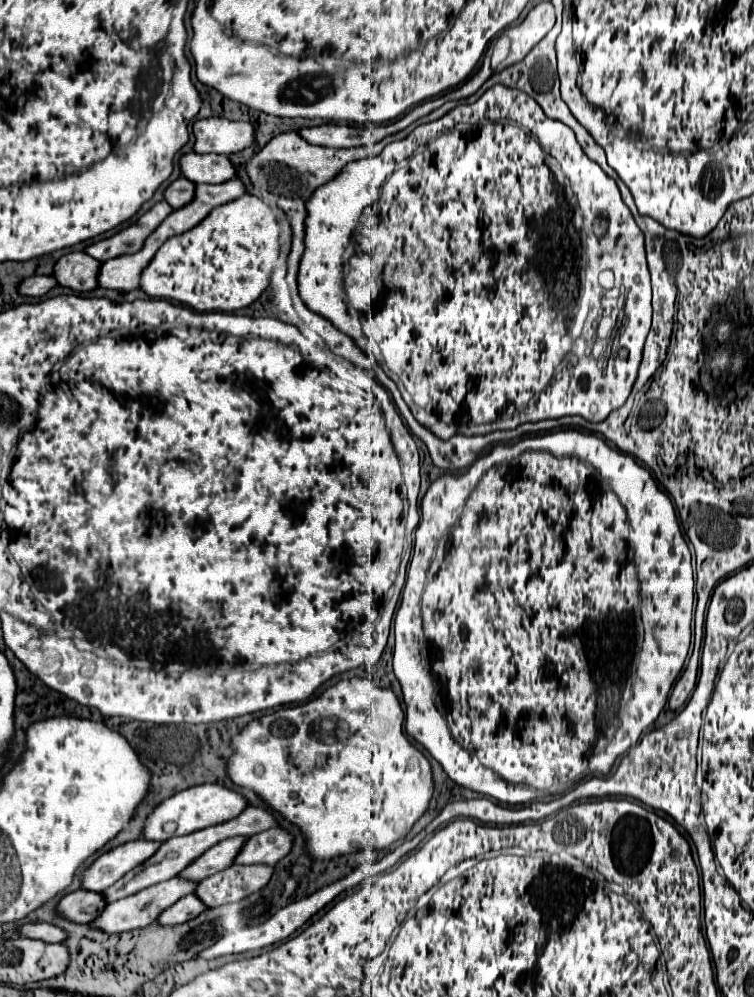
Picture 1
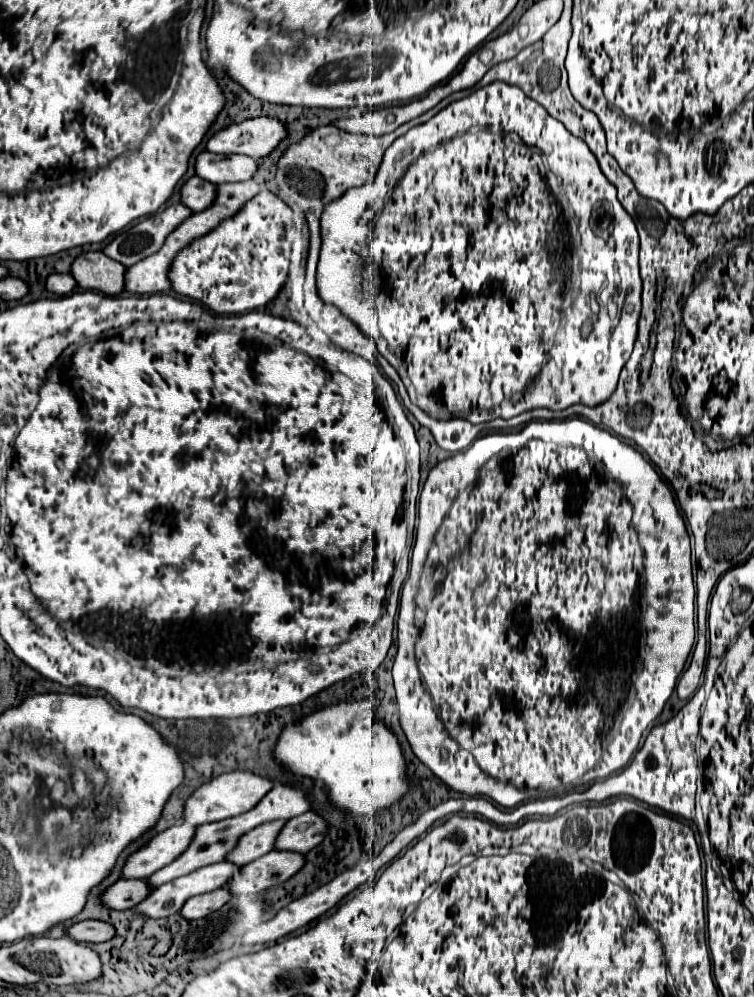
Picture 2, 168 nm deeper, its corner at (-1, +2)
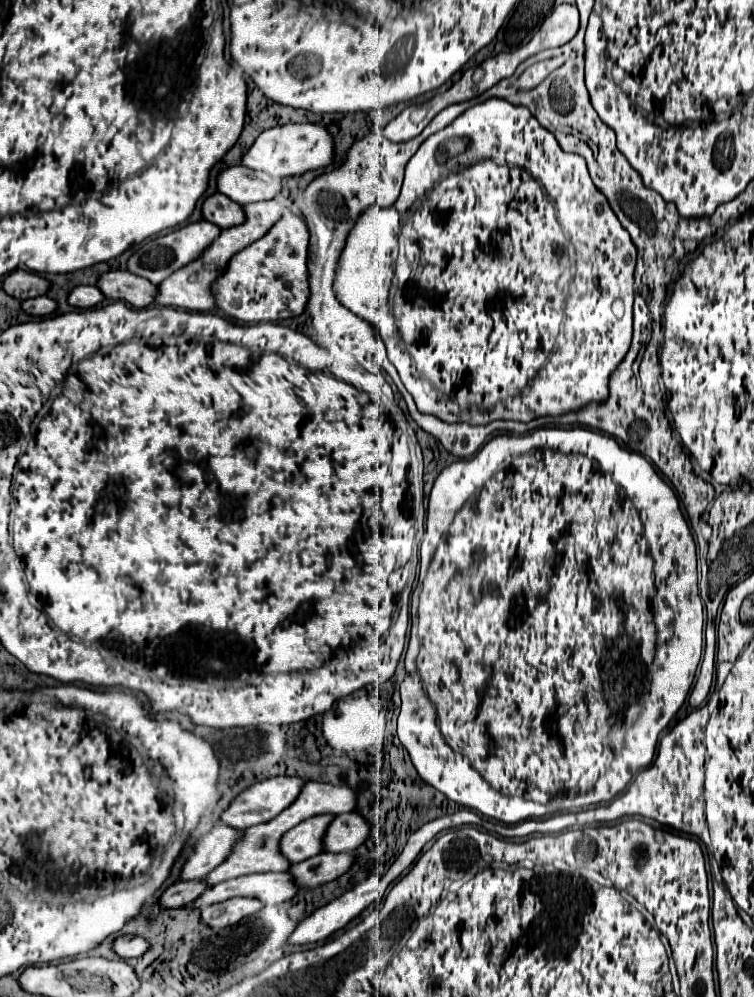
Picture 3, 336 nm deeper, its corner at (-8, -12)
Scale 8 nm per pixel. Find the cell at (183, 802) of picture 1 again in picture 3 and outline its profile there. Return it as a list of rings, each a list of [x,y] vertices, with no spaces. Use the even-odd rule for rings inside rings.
[[[272,777],[250,785],[220,813],[220,821],[234,829],[246,829],[262,821],[274,819],[300,793],[304,779],[300,777]]]

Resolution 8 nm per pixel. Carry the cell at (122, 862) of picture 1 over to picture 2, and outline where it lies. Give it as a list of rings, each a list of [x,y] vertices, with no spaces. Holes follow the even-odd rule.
[[[175,825],[155,835],[143,849],[133,853],[123,867],[123,877],[149,877],[165,865],[173,863],[193,841],[197,825]]]

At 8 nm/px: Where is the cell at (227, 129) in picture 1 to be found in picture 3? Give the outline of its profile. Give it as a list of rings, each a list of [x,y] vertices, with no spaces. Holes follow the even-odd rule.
[[[298,123],[298,125],[282,125],[282,127],[272,127],[266,129],[258,135],[254,145],[242,155],[240,165],[264,171],[276,179],[282,177],[292,177],[292,175],[302,175],[310,169],[320,169],[330,165],[332,161],[332,137],[326,129],[314,123]]]

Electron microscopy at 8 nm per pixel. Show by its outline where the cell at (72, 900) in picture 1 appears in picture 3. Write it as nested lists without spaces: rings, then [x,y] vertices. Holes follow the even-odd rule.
[[[198,879],[196,881],[178,881],[162,893],[158,903],[162,909],[178,909],[178,907],[192,903],[204,889],[206,889],[206,885]]]

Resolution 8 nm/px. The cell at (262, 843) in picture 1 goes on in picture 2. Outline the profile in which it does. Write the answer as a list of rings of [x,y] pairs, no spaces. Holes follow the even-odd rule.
[[[307,811],[287,821],[283,831],[279,833],[277,849],[307,853],[319,843],[323,843],[327,833],[329,833],[329,823],[319,813]]]

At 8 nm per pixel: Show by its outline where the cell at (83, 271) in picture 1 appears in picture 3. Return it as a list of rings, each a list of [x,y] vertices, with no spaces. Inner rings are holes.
[[[108,271],[98,277],[98,289],[106,299],[124,301],[134,309],[144,309],[152,305],[156,285],[148,279],[132,275],[130,271]]]

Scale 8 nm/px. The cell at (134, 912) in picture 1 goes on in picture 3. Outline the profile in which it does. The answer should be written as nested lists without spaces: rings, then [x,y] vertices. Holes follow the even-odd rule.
[[[254,873],[212,885],[202,895],[198,895],[198,899],[194,899],[194,905],[190,903],[186,907],[202,909],[210,903],[222,903],[224,899],[232,897],[254,897],[262,903],[284,903],[296,893],[298,887],[286,873]]]

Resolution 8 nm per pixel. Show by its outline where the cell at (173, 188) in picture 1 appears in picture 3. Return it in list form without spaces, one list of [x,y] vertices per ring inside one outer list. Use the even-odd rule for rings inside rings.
[[[214,193],[204,201],[202,217],[206,221],[218,225],[220,229],[226,229],[226,227],[234,227],[234,225],[242,223],[244,221],[244,211],[238,203],[234,203],[226,195]]]

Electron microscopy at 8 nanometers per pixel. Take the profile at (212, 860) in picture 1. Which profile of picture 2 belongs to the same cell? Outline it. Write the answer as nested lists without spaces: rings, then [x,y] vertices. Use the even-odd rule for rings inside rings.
[[[271,821],[271,823],[263,823],[263,825],[255,827],[251,833],[245,833],[239,839],[235,853],[231,857],[227,857],[227,861],[235,863],[235,865],[247,865],[247,863],[255,861],[257,857],[263,857],[265,853],[273,851],[279,829],[283,829],[285,823],[287,821]]]

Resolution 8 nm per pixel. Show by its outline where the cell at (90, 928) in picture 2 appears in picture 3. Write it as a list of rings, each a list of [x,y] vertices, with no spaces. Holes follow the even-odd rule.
[[[120,935],[112,941],[112,949],[118,957],[130,959],[130,957],[140,957],[148,949],[148,941],[142,937],[130,937],[130,935]]]

